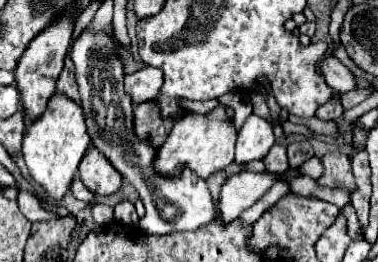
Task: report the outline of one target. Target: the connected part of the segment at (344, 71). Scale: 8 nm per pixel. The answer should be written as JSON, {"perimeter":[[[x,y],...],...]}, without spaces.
{"perimeter":[[[327,57],[321,63],[321,73],[327,79],[327,85],[335,89],[335,93],[347,93],[353,87],[357,87],[353,73],[335,57]]]}

